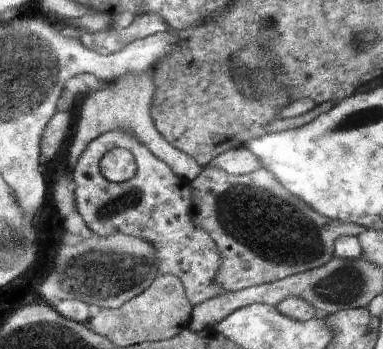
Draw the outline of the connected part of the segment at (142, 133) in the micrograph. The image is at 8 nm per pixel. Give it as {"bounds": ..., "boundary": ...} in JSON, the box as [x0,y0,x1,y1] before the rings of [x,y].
{"bounds":[68,73,202,181],"boundary":[[[142,73],[136,76],[120,76],[118,82],[114,86],[110,86],[110,90],[94,92],[86,98],[82,96],[82,106],[80,106],[80,112],[78,112],[78,120],[76,120],[76,124],[73,124],[74,134],[70,136],[70,148],[68,148],[68,164],[70,164],[72,170],[74,170],[87,145],[94,138],[113,129],[126,129],[134,133],[136,139],[144,143],[154,156],[162,160],[162,163],[165,163],[174,172],[175,176],[186,181],[194,181],[202,170],[198,162],[184,152],[170,146],[156,131],[150,115],[155,93],[156,86],[153,82],[152,73]]]}

